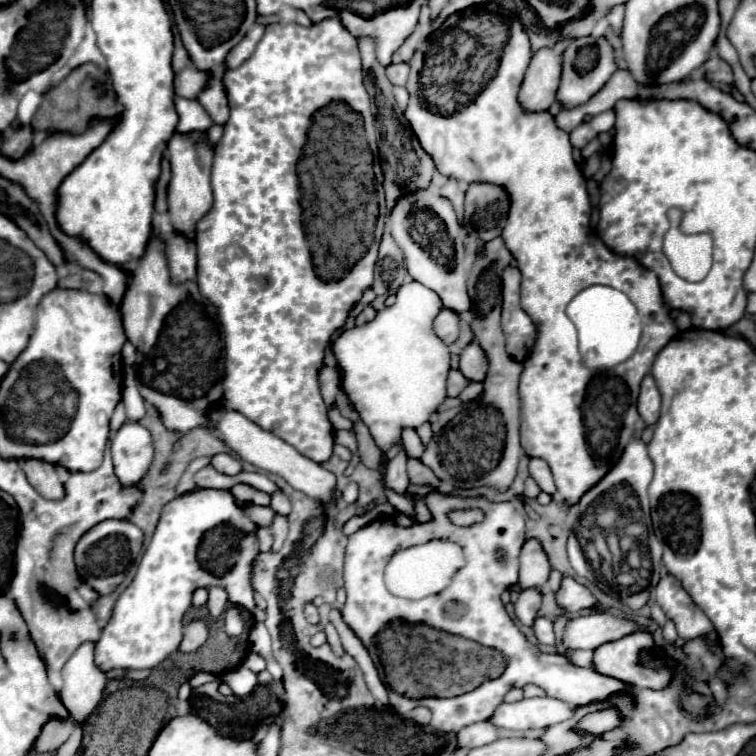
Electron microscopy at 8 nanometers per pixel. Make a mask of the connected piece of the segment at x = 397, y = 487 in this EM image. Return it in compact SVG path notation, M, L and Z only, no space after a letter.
M401 450L393 460L389 460L387 464L387 474L383 478L383 484L387 488L393 488L395 492L405 494L407 486L409 486L409 476L407 476L407 452Z

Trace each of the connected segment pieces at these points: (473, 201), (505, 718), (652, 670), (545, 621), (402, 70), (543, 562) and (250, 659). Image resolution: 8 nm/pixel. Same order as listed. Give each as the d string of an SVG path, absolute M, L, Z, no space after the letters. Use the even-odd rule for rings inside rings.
M469 184L465 192L465 228L477 232L481 242L497 238L507 220L509 198L501 186Z
M523 698L515 704L501 704L491 716L491 722L499 728L527 730L527 728L547 728L573 718L575 706L557 698Z
M635 632L627 638L621 638L619 642L607 642L599 648L595 648L595 668L597 672L617 678L625 684L637 686L637 688L649 688L649 690L663 690L675 680L675 664L667 656L663 656L663 648L655 646L655 640L647 632Z
M537 618L535 624L533 624L533 630L535 630L535 636L541 644L545 646L555 646L557 638L555 638L555 630L553 630L553 618Z
M389 64L389 66L387 66L387 78L389 78L395 86L405 86L407 74L409 74L409 66L407 66L407 64Z
M533 538L525 542L519 562L521 562L519 566L519 586L521 588L531 588L531 586L543 588L547 584L547 578L553 568L539 540Z
M249 652L249 654L247 654L247 658L241 662L241 666L249 668L249 670L253 670L253 672L261 672L261 670L265 668L265 660L263 660L261 656L257 656L257 654Z

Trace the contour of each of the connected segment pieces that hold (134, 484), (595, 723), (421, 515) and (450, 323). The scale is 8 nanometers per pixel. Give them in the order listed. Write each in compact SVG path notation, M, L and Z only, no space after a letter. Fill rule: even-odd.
M125 422L111 442L113 470L123 488L141 488L151 462L153 438L139 422Z
M614 705L609 709L600 710L591 713L591 716L583 718L579 728L585 732L591 732L595 736L603 734L603 732L611 732L620 724L620 715L617 707Z
M415 494L413 500L415 500L415 506L413 506L413 522L429 522L431 520L431 512L423 504L423 498L419 494Z
M443 310L435 322L435 334L439 334L439 338L443 338L443 342L453 344L459 336L459 316L453 310Z

